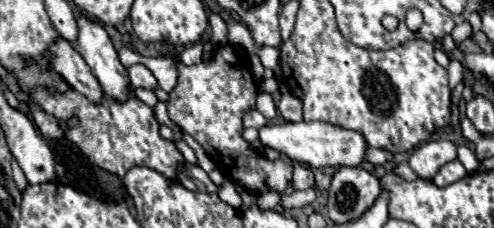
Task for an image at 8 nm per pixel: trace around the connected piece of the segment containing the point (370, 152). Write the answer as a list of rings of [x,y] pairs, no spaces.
[[[366,149],[366,161],[372,165],[384,165],[384,161],[392,161],[392,153],[382,149]]]

